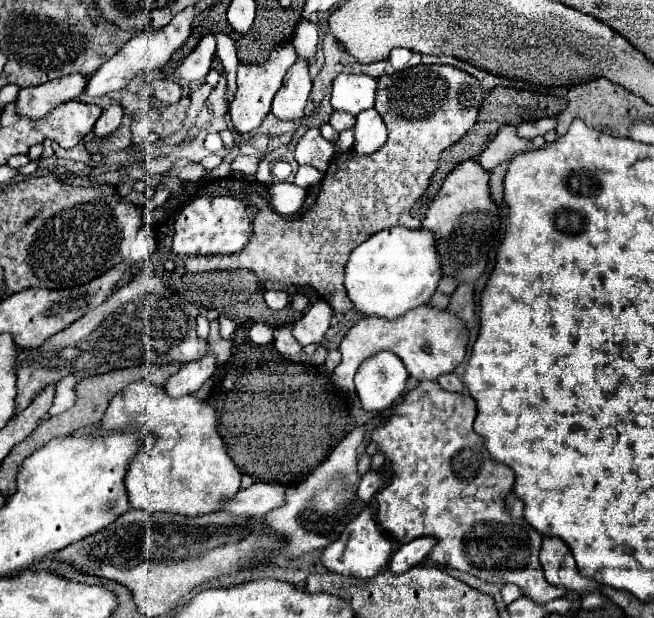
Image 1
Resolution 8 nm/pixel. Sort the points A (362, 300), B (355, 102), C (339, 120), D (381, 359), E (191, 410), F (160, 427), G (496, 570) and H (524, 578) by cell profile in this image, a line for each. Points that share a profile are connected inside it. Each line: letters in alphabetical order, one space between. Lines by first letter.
A
B
C
D
E F
G H

